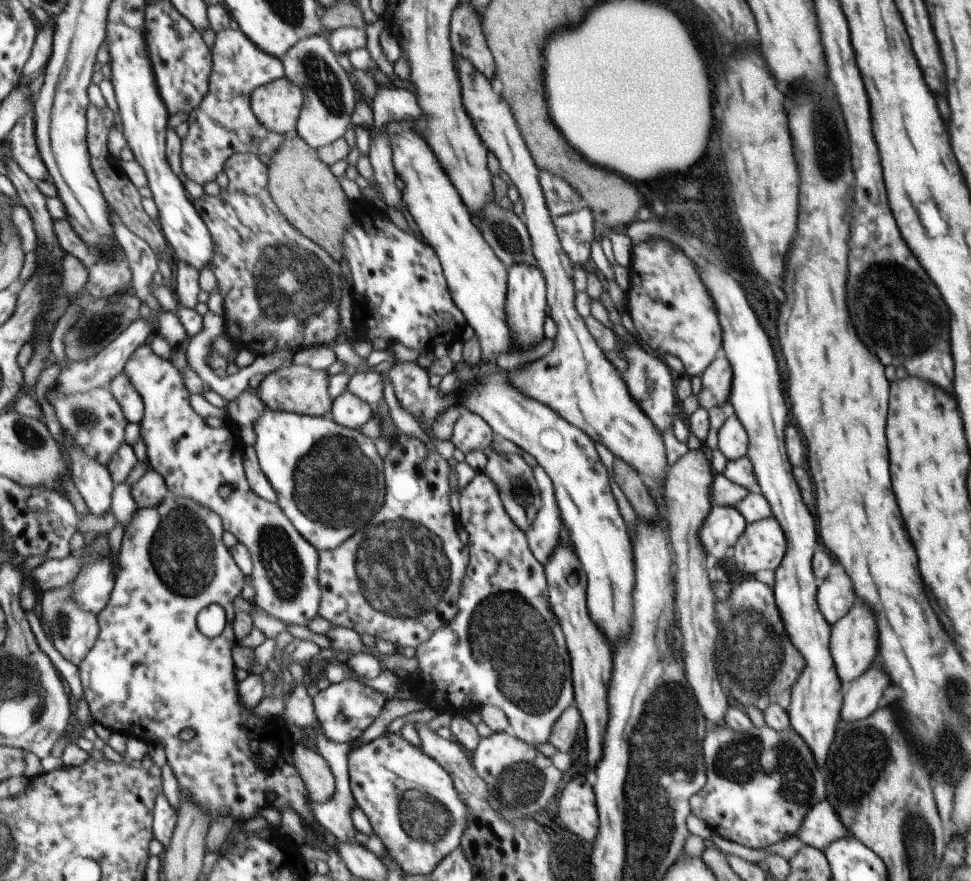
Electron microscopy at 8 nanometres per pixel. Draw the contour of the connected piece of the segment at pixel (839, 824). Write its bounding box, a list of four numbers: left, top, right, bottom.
[795,798,849,851]

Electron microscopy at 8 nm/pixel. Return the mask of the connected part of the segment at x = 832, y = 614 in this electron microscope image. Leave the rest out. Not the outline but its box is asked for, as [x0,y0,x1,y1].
[818,566,855,624]

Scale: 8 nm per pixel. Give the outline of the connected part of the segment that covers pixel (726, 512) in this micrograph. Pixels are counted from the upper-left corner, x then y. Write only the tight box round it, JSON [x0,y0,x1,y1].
[698,505,746,562]

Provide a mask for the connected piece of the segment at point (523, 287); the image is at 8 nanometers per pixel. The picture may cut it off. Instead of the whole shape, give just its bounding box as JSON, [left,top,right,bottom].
[506,265,545,350]

